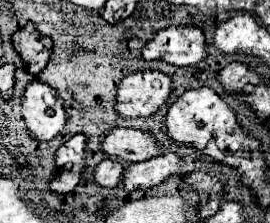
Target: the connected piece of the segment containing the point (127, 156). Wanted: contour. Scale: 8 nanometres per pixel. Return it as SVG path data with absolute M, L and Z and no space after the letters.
M113 128L105 134L105 140L99 144L101 152L107 156L117 156L125 162L143 162L159 154L155 138L149 132L131 130L131 128Z

